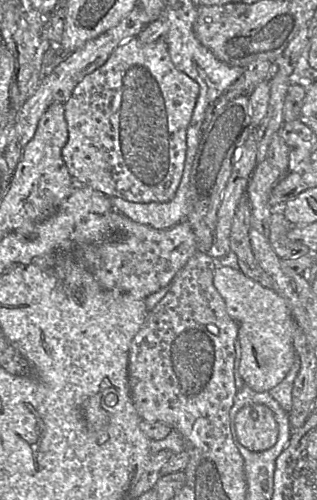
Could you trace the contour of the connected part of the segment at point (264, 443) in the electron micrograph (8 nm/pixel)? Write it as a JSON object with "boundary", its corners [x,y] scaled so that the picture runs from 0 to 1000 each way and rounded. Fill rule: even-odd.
{"boundary":[[[830,808],[763,816],[735,844],[741,886],[792,904],[830,904],[877,882],[880,848],[861,822]]]}

